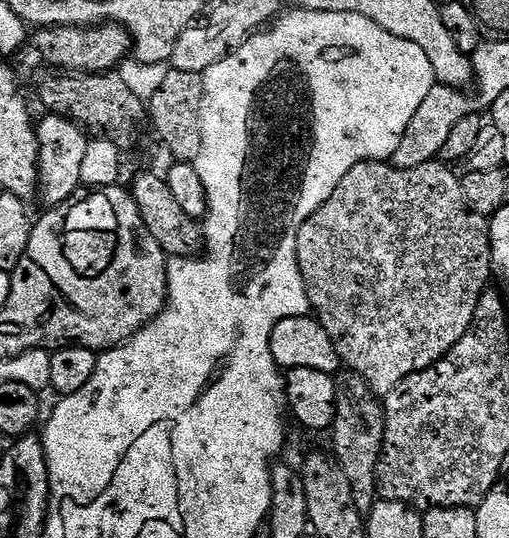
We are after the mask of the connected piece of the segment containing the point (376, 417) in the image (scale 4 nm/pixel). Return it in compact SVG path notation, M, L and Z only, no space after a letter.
M349 371L337 378L336 419L332 426L334 449L332 456L348 475L352 499L359 513L369 513L378 497L378 460L382 458L382 444L386 430L386 410L378 394L373 393L363 377Z

